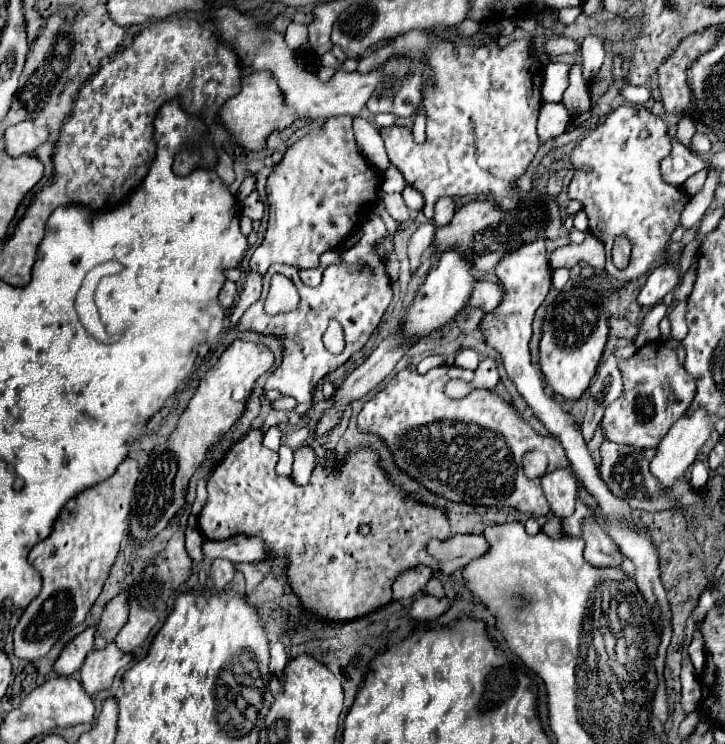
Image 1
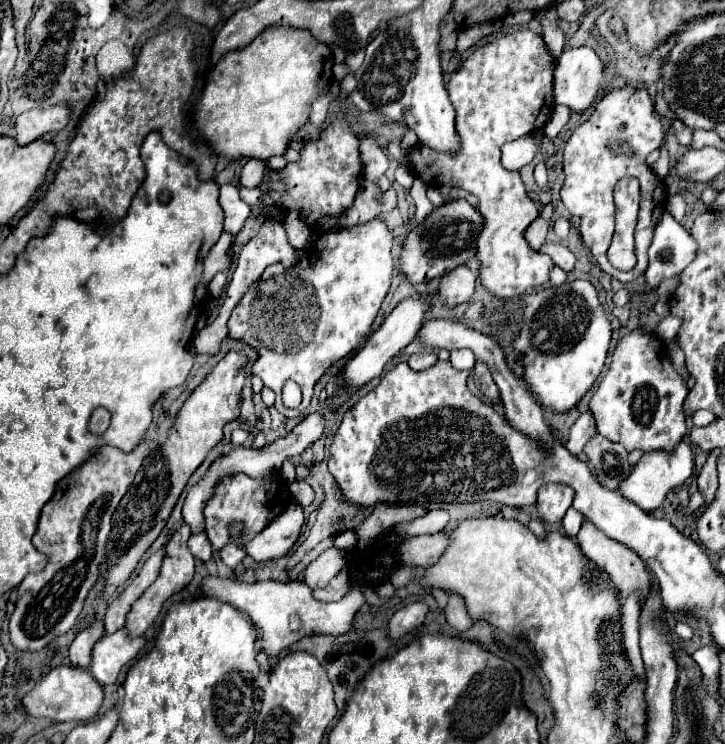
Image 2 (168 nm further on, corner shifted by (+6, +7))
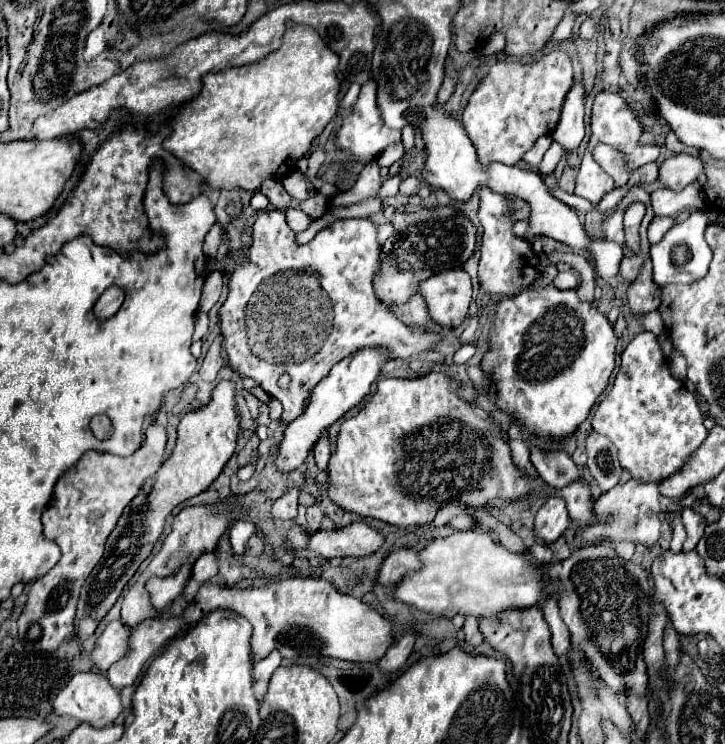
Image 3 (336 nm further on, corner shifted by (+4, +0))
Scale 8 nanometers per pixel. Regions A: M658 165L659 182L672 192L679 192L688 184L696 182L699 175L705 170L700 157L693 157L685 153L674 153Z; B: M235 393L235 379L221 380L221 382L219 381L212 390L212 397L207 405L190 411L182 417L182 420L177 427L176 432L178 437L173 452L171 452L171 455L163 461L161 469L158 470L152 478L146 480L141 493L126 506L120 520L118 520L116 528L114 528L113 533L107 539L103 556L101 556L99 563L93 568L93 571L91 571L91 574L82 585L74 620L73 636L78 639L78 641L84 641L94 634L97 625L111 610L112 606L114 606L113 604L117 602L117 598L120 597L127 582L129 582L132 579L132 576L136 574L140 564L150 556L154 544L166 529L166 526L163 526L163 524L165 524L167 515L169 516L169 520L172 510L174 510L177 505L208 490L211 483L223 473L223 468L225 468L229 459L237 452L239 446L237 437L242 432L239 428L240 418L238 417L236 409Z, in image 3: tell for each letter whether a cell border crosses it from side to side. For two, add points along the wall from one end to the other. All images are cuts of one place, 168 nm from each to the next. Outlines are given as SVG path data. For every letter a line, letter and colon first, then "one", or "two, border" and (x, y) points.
A: one
B: one

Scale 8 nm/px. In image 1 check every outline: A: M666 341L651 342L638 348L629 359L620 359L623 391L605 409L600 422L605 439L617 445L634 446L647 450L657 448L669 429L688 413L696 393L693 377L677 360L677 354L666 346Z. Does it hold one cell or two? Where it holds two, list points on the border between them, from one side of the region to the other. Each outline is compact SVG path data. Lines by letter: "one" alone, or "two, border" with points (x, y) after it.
A: one

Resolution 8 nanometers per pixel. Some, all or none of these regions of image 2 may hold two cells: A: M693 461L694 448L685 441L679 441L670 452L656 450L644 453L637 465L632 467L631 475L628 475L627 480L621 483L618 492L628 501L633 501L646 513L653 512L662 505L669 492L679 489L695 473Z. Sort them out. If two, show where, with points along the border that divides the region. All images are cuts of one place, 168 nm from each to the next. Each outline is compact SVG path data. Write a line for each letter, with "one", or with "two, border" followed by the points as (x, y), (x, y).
A: one

